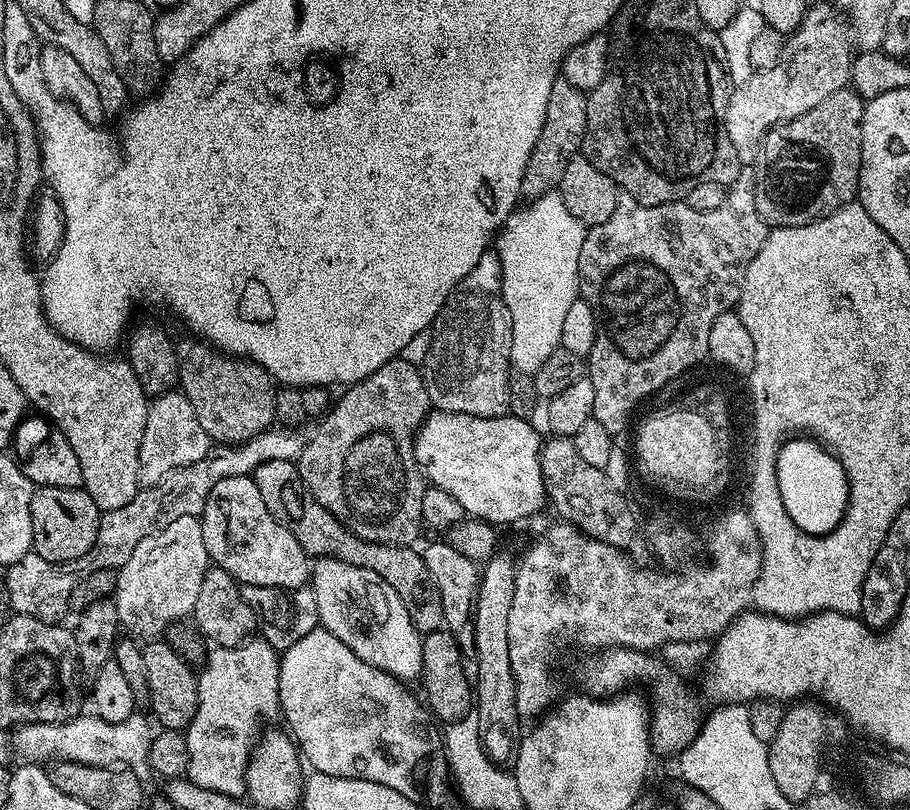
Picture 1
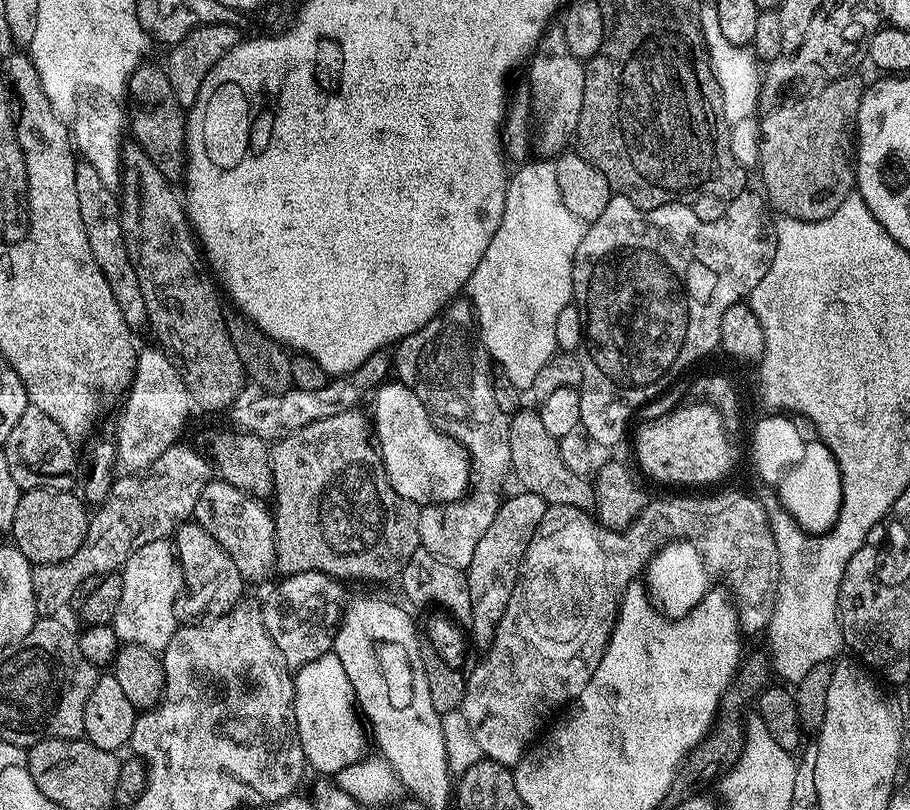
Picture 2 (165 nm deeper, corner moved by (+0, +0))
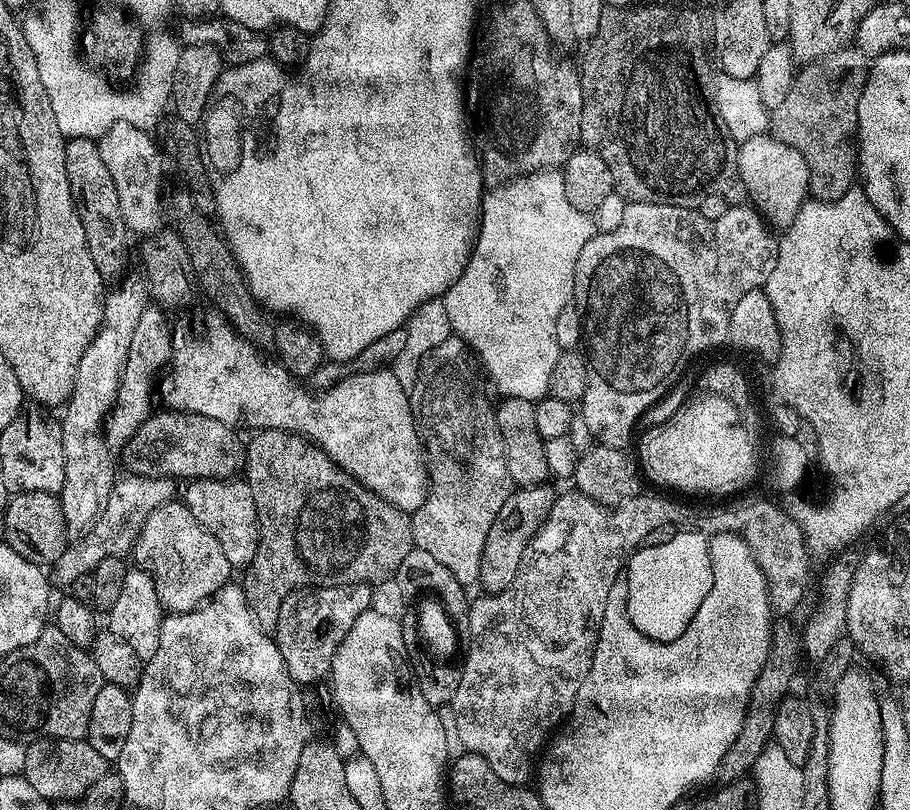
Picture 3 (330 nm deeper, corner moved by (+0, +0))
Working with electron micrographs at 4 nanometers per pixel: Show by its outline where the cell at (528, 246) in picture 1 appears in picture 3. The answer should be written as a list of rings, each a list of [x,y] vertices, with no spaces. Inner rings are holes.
[[[560,170],[534,172],[529,176],[496,186],[483,197],[480,205],[478,231],[472,253],[457,280],[442,299],[446,318],[450,318],[453,333],[459,336],[473,353],[480,355],[490,379],[496,383],[501,397],[513,396],[530,401],[549,395],[550,374],[560,357],[558,338],[554,338],[554,322],[567,304],[574,300],[574,266],[582,246],[594,235],[594,220],[582,210],[570,206],[566,198],[564,173]]]

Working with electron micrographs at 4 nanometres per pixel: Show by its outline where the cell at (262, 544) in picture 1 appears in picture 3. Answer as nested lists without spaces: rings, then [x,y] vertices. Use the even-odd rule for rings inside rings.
[[[229,478],[226,480],[194,480],[187,485],[188,488],[182,496],[182,502],[194,514],[194,518],[222,546],[222,554],[226,554],[226,562],[232,564],[233,569],[240,570],[248,565],[254,558],[258,548],[260,535],[258,534],[258,516],[254,510],[254,494],[250,494],[250,486],[242,478]]]

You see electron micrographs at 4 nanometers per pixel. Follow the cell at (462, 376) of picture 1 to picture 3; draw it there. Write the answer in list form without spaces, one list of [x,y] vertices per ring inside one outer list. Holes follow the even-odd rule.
[[[455,334],[448,336],[446,342],[442,342],[442,346],[438,346],[430,354],[426,354],[419,370],[416,371],[416,381],[410,390],[412,419],[415,420],[416,431],[420,434],[420,443],[428,469],[428,493],[422,502],[422,506],[418,506],[418,510],[411,513],[412,543],[415,547],[426,550],[426,554],[432,555],[437,562],[442,562],[442,566],[446,566],[446,570],[450,570],[450,574],[454,574],[454,578],[458,578],[458,582],[465,586],[471,586],[472,583],[475,585],[479,581],[480,571],[482,570],[482,552],[486,550],[486,538],[490,535],[490,526],[494,526],[494,518],[498,518],[498,510],[502,510],[506,498],[514,491],[510,470],[506,466],[506,454],[502,446],[502,438],[496,429],[496,414],[493,405],[491,403],[488,405],[476,393],[476,384],[472,381],[472,368],[468,365],[468,356],[470,357],[468,345]]]

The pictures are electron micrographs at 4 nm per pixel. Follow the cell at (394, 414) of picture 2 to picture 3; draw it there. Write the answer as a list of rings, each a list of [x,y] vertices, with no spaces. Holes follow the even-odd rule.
[[[215,310],[207,311],[171,329],[172,359],[158,380],[158,396],[164,399],[165,409],[205,416],[233,430],[269,428],[301,436],[320,448],[340,471],[347,472],[363,488],[368,488],[398,510],[411,514],[418,510],[418,506],[422,506],[428,493],[428,469],[420,434],[412,419],[409,393],[400,385],[393,372],[388,368],[379,368],[373,372],[354,374],[325,387],[325,392],[311,392],[303,388],[300,385],[303,383],[291,376],[283,364],[272,358],[267,360],[263,356],[265,353],[241,337],[226,317]]]

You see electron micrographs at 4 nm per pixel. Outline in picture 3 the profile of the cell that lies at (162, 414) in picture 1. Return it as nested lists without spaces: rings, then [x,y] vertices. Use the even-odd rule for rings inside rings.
[[[149,306],[146,310],[142,310],[142,318],[134,329],[134,338],[130,341],[130,354],[126,358],[124,372],[120,375],[120,389],[108,415],[103,420],[102,433],[109,449],[123,449],[125,442],[136,433],[138,426],[142,426],[142,422],[148,420],[153,411],[154,377],[172,359],[172,333],[170,323],[168,324],[164,315],[166,312],[163,307]]]

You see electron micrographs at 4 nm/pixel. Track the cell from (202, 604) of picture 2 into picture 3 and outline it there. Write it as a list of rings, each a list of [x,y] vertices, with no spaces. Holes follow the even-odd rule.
[[[169,502],[158,506],[154,514],[146,518],[130,556],[131,559],[136,559],[137,569],[151,576],[160,599],[161,609],[168,614],[194,610],[199,604],[209,600],[222,585],[229,583],[234,575],[232,564],[226,562],[226,554],[222,554],[222,546],[218,546],[214,534],[210,534],[196,521],[194,514],[190,514],[190,510],[183,502]]]

